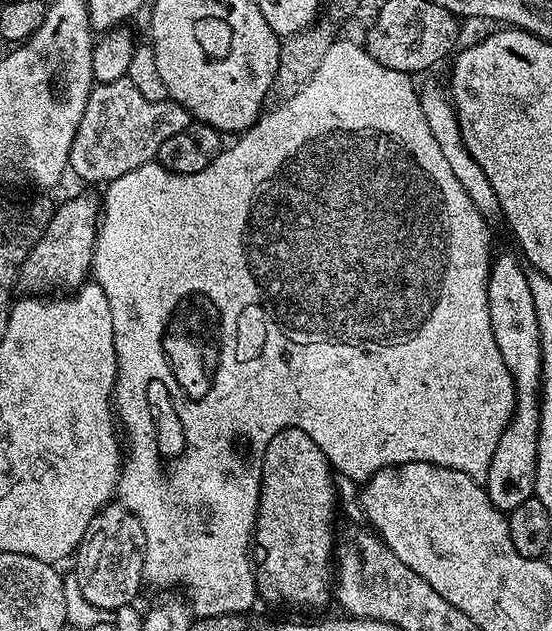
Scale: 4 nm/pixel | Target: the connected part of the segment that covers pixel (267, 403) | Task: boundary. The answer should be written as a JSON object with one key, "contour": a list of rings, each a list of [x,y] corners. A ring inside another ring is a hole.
{"contour":[[[337,39],[331,44],[329,51],[325,51],[325,59],[321,59],[321,67],[317,67],[317,71],[309,79],[309,83],[305,83],[305,87],[301,87],[301,91],[297,91],[297,95],[293,95],[288,101],[279,101],[276,104],[276,109],[268,108],[250,129],[245,129],[238,134],[232,140],[235,142],[232,145],[230,142],[223,152],[217,155],[217,159],[213,159],[213,163],[209,163],[209,167],[205,167],[205,171],[197,171],[193,175],[181,175],[180,173],[171,173],[164,165],[148,163],[137,167],[133,171],[129,171],[129,175],[121,175],[117,180],[110,182],[106,186],[107,194],[102,194],[101,197],[101,220],[99,222],[99,234],[95,240],[91,267],[93,279],[101,287],[101,291],[105,291],[105,299],[109,299],[109,311],[113,311],[113,343],[115,344],[117,363],[119,364],[117,379],[115,380],[113,412],[118,424],[121,426],[122,432],[125,434],[125,456],[123,459],[123,470],[119,476],[117,497],[120,502],[126,504],[128,509],[136,511],[141,509],[141,501],[136,489],[139,479],[141,477],[151,477],[150,480],[155,481],[161,475],[161,470],[159,470],[159,441],[155,438],[155,425],[151,422],[151,401],[147,398],[147,392],[150,391],[151,384],[154,381],[169,387],[170,378],[166,378],[161,351],[155,348],[155,333],[157,329],[163,330],[162,321],[165,320],[165,313],[171,312],[173,295],[177,291],[196,289],[198,287],[212,291],[219,299],[219,310],[225,314],[225,344],[219,348],[220,366],[216,369],[218,374],[217,383],[214,384],[212,389],[206,390],[200,396],[203,397],[200,401],[183,401],[179,405],[179,419],[183,422],[181,423],[183,429],[192,429],[197,436],[201,436],[202,433],[211,433],[211,441],[229,441],[229,445],[237,445],[237,442],[242,442],[244,446],[248,446],[251,443],[265,443],[267,445],[269,439],[273,439],[273,435],[277,435],[279,429],[300,429],[305,431],[305,435],[309,435],[309,439],[313,439],[313,443],[317,443],[317,447],[321,447],[321,451],[327,454],[327,459],[333,463],[334,468],[336,470],[343,469],[343,473],[347,477],[366,479],[372,477],[377,471],[384,469],[386,465],[400,465],[401,463],[413,463],[414,461],[432,461],[434,465],[461,471],[477,482],[486,482],[487,468],[489,463],[493,463],[493,451],[497,451],[497,439],[501,439],[505,427],[511,421],[511,413],[515,410],[515,384],[513,379],[501,359],[501,351],[491,353],[493,327],[490,325],[488,329],[483,329],[483,317],[489,315],[487,280],[491,274],[493,252],[491,253],[491,233],[487,230],[487,221],[479,214],[479,209],[484,209],[485,212],[493,213],[493,215],[498,214],[499,200],[489,183],[489,179],[485,177],[485,171],[481,171],[477,159],[473,159],[473,155],[469,155],[469,151],[461,139],[461,131],[455,118],[455,107],[450,96],[445,92],[444,86],[442,89],[437,82],[429,82],[427,85],[427,98],[424,99],[422,105],[419,102],[418,95],[415,94],[415,85],[411,81],[414,80],[408,74],[401,71],[393,71],[389,67],[381,67],[381,63],[377,63],[377,59],[369,56],[366,48],[360,42],[358,45],[355,41]],[[459,181],[467,181],[467,189]]]}

